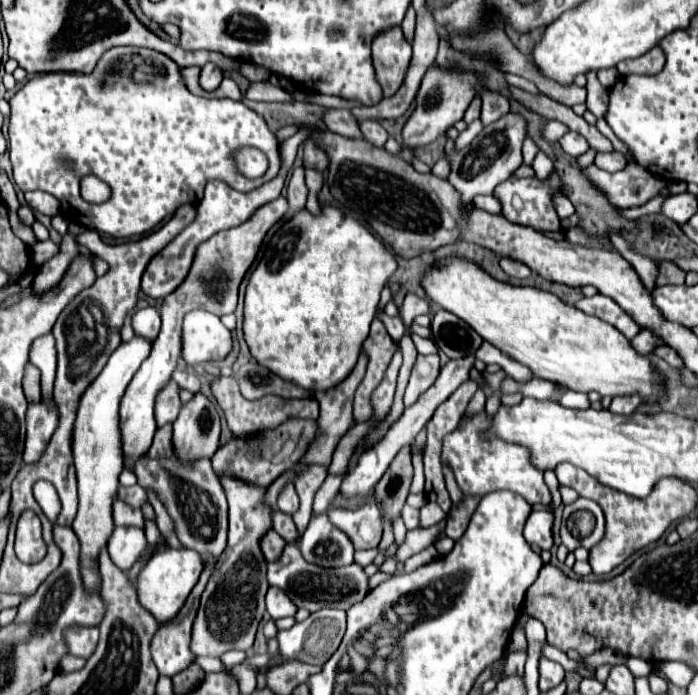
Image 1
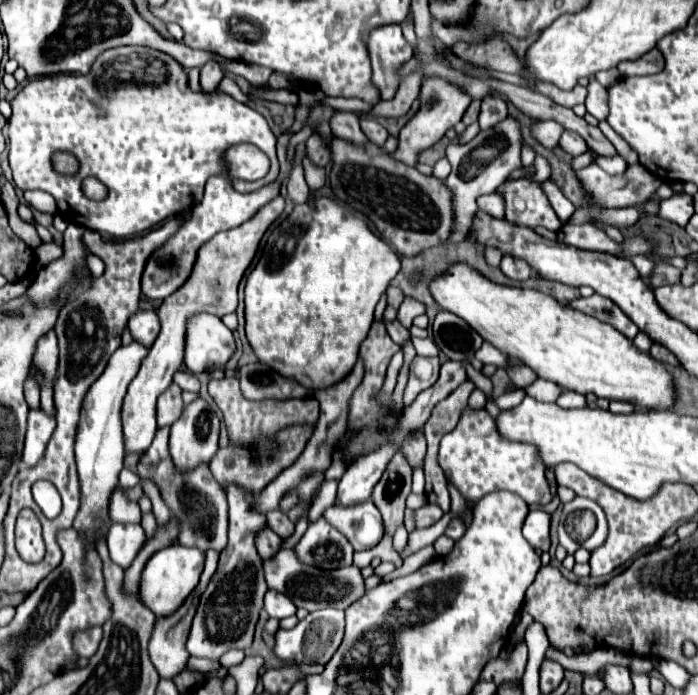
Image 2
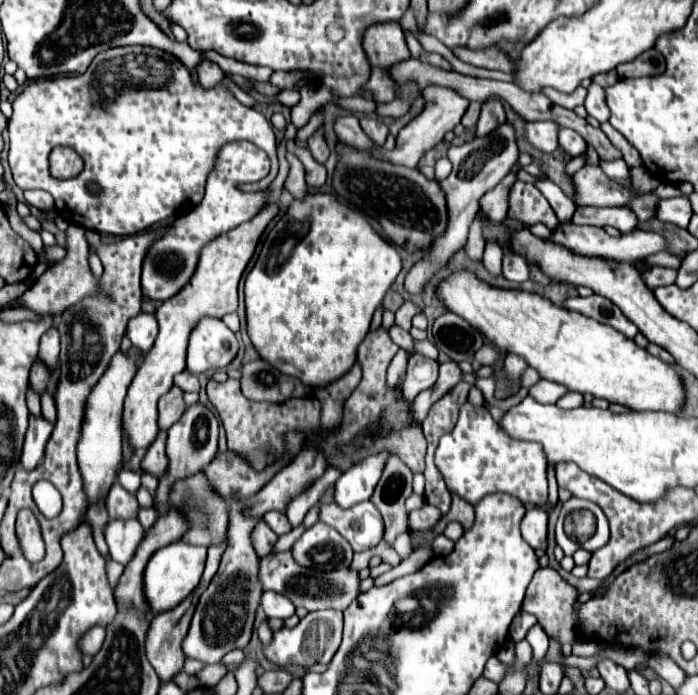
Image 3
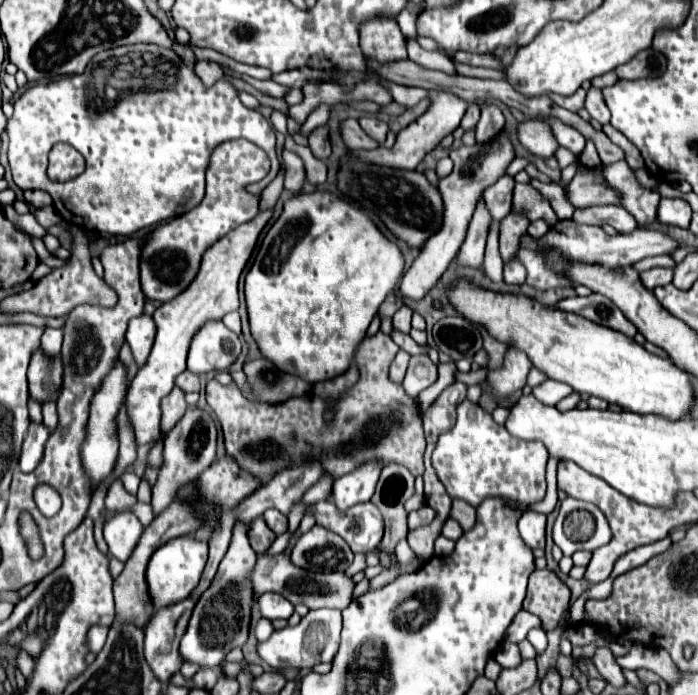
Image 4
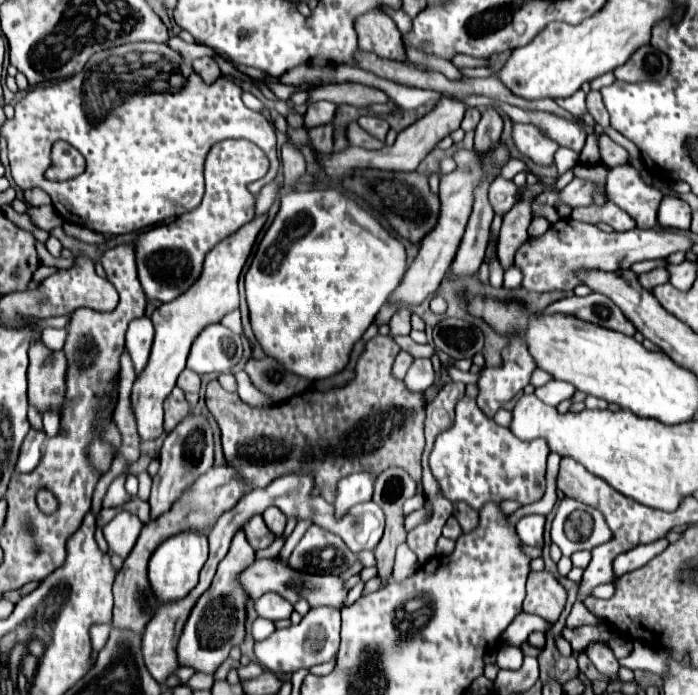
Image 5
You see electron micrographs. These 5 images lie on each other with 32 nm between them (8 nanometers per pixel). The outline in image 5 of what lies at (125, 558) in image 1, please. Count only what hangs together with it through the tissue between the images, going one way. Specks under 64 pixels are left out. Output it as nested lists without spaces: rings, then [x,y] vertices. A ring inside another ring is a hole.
[[[118,512],[106,526],[104,526],[104,536],[108,540],[108,546],[112,548],[114,554],[118,556],[128,556],[132,550],[132,544],[136,542],[136,536],[140,534],[140,528],[144,524],[136,514],[130,512]]]

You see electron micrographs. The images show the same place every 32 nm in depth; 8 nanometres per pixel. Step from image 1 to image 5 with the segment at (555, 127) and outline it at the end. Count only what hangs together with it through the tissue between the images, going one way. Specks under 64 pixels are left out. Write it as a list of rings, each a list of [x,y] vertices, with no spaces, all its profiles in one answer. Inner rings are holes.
[[[512,124],[512,140],[526,160],[544,168],[554,164],[558,144],[550,142],[546,136],[540,136],[532,124]]]

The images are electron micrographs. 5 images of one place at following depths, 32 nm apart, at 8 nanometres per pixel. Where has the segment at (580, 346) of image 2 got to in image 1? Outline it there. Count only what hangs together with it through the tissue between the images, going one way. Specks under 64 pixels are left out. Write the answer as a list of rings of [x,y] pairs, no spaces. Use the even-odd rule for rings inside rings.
[[[446,258],[424,276],[422,286],[432,302],[468,322],[486,342],[526,364],[542,380],[584,394],[638,396],[642,404],[658,404],[668,396],[664,374],[648,356],[638,354],[624,334],[608,322],[564,304],[550,292],[498,282],[464,258]]]

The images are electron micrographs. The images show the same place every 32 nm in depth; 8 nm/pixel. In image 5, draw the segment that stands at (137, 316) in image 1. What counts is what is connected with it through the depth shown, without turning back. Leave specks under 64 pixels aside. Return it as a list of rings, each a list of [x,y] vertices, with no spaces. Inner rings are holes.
[[[148,316],[132,320],[132,324],[126,332],[126,350],[132,358],[136,376],[140,376],[142,370],[146,368],[146,364],[148,364],[152,338],[154,338],[154,328],[152,328],[152,322],[150,322]]]

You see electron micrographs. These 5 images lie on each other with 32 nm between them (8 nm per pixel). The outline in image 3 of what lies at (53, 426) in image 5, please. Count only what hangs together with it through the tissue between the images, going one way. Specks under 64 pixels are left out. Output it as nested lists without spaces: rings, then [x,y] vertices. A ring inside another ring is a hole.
[[[46,392],[46,394],[42,394],[40,398],[40,402],[41,402],[42,415],[49,422],[55,424],[57,419],[57,412],[56,412],[55,401],[52,394],[50,394],[50,392]]]

